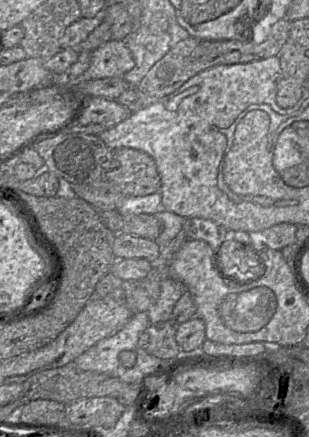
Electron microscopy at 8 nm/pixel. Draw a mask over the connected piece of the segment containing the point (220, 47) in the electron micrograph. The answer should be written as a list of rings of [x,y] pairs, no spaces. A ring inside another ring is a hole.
[[[288,19],[278,21],[273,27],[268,25],[268,33],[258,43],[253,40],[256,36],[253,29],[247,33],[249,40],[205,40],[190,36],[179,41],[151,67],[139,84],[135,86],[143,108],[174,92],[191,77],[212,66],[247,63],[278,55],[287,40],[290,25],[291,21]]]

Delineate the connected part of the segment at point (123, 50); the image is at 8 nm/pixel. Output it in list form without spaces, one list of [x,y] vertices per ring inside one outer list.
[[[109,40],[94,51],[83,79],[122,77],[135,66],[135,60],[125,40]]]

